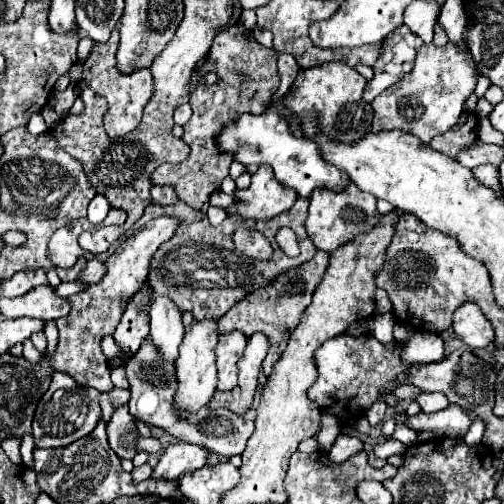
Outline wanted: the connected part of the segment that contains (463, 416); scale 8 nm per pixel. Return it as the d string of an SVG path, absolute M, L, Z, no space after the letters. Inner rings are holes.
M449 405L447 409L429 413L429 415L423 411L413 417L405 413L397 413L393 415L393 419L395 419L395 425L407 425L413 431L429 431L435 437L463 437L469 425L473 423L469 415L457 405Z

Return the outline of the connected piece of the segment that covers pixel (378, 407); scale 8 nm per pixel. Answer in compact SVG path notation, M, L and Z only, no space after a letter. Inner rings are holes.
M378 399L369 409L367 409L363 416L368 420L372 426L377 426L385 416L387 405L384 399Z

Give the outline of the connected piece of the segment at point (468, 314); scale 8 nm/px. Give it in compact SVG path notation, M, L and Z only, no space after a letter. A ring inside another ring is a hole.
M469 301L465 305L459 305L459 309L453 313L453 331L465 345L469 345L469 349L483 349L495 337L489 319L481 313L477 305Z

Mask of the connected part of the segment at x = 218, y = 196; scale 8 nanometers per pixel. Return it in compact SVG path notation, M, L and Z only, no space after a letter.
M213 191L211 197L209 197L209 203L215 205L215 207L229 209L231 205L235 205L235 197L233 197L233 195L225 195L223 191Z

